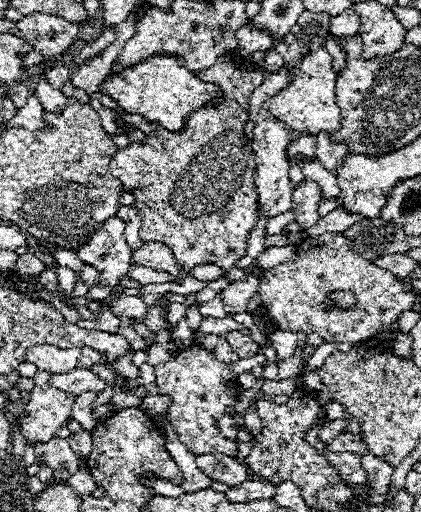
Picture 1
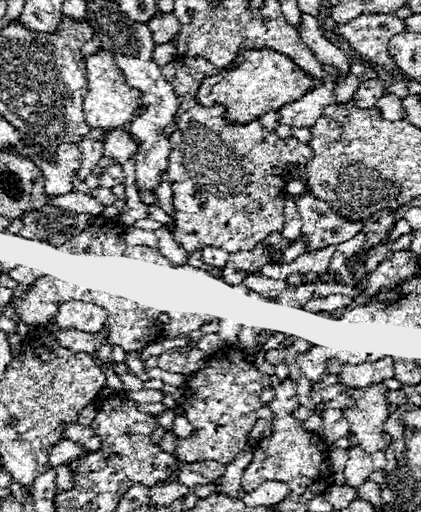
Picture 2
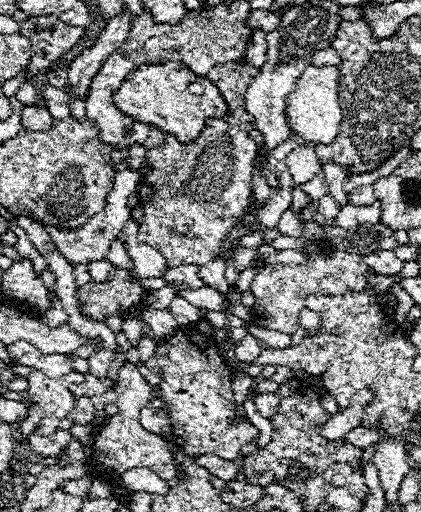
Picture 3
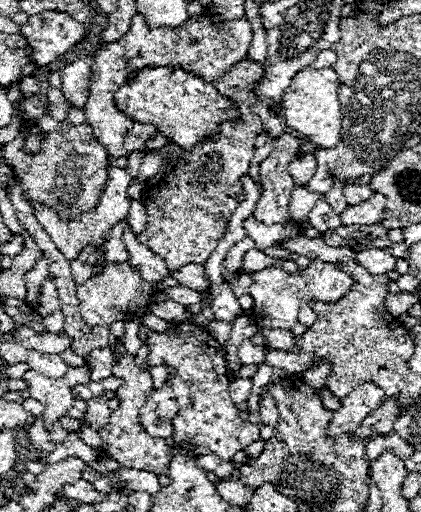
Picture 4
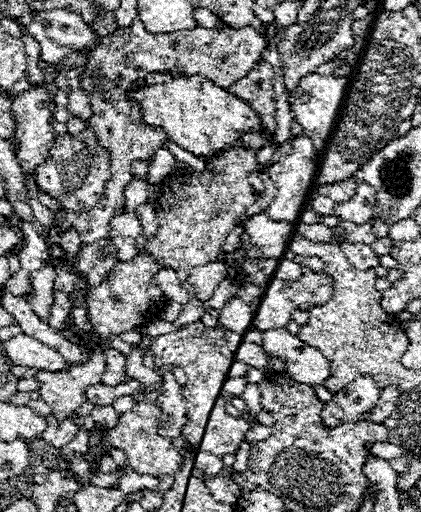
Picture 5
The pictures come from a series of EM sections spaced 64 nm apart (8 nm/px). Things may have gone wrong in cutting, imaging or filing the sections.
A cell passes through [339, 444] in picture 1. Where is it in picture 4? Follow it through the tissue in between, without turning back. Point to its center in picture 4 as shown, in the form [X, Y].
[380, 421]

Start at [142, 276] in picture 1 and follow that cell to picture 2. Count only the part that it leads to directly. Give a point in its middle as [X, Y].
[294, 251]

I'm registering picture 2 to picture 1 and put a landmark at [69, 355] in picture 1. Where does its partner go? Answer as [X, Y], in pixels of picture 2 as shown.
[349, 368]

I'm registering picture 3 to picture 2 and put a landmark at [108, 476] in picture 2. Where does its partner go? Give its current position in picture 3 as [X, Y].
[311, 471]

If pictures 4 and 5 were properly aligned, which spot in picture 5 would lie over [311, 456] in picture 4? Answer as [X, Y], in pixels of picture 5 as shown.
[304, 454]

